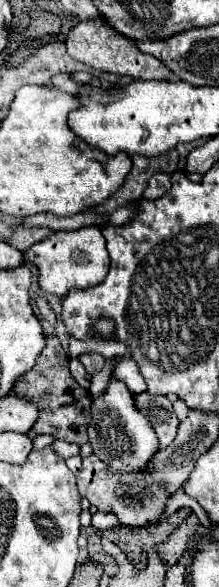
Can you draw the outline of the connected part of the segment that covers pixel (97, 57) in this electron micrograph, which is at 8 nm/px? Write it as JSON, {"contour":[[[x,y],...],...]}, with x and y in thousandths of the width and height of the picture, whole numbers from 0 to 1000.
{"contour":[[[470,34],[361,37],[315,55],[297,75],[306,75],[306,89],[324,99],[342,99],[352,106],[379,106],[406,116],[434,116],[452,123],[498,123],[498,126],[534,126],[534,129],[598,129],[616,136],[772,136],[781,133],[781,119],[763,112],[744,112],[708,95],[635,89],[589,72],[589,65],[507,51]]]}

